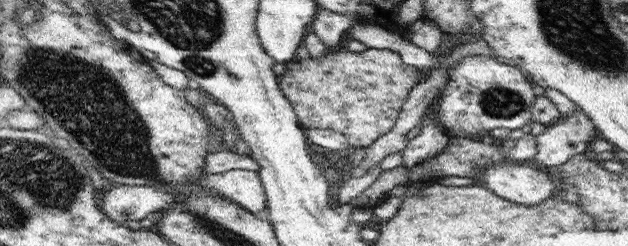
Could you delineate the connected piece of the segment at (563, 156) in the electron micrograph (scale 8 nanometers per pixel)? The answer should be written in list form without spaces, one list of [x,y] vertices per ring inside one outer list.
[[[576,107],[572,115],[561,115],[536,137],[537,153],[534,160],[544,167],[564,164],[576,154],[589,152],[598,137],[590,117]]]

